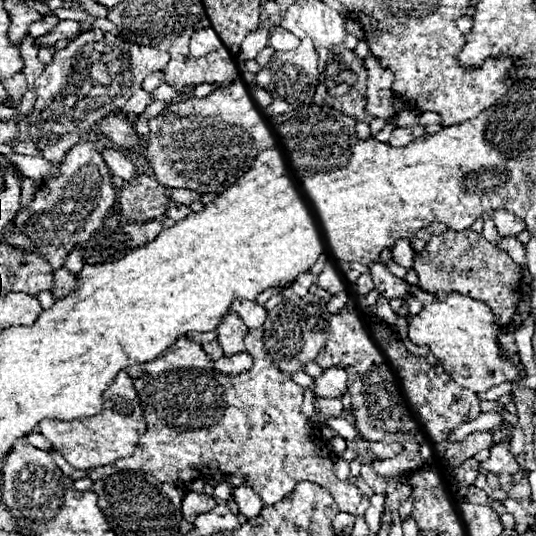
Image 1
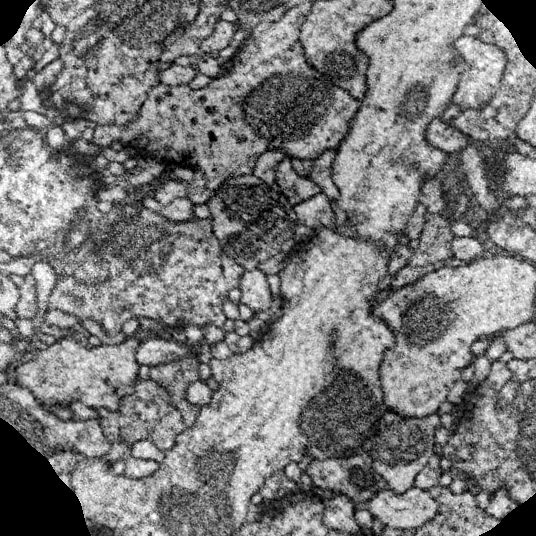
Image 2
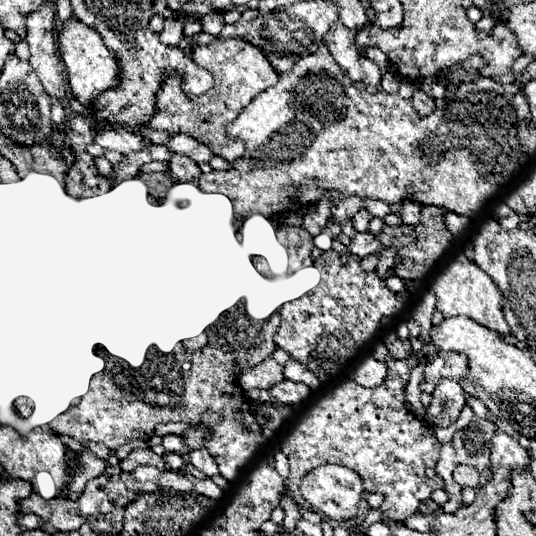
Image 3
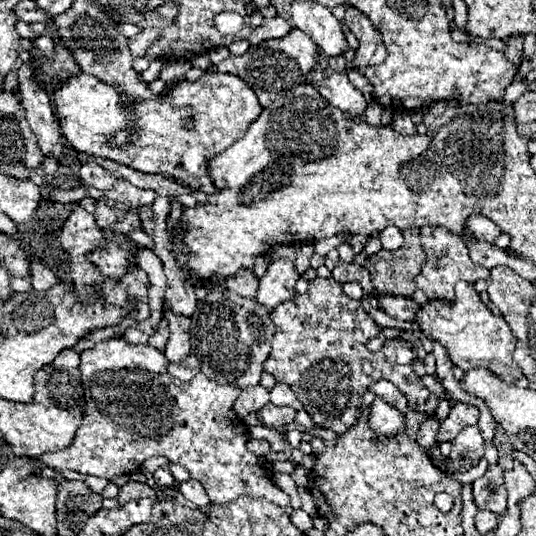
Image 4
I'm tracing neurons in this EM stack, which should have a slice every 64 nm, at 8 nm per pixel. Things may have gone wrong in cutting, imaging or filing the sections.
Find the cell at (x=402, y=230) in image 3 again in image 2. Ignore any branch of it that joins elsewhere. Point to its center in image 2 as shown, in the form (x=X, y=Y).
(x=174, y=377)

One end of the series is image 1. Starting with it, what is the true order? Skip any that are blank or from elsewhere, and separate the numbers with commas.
1, 2, 4, 3

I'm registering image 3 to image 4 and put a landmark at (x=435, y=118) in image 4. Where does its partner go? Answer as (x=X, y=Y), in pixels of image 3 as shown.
(x=451, y=93)

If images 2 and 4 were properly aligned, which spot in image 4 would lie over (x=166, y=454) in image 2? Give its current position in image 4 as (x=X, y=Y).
(x=453, y=219)

